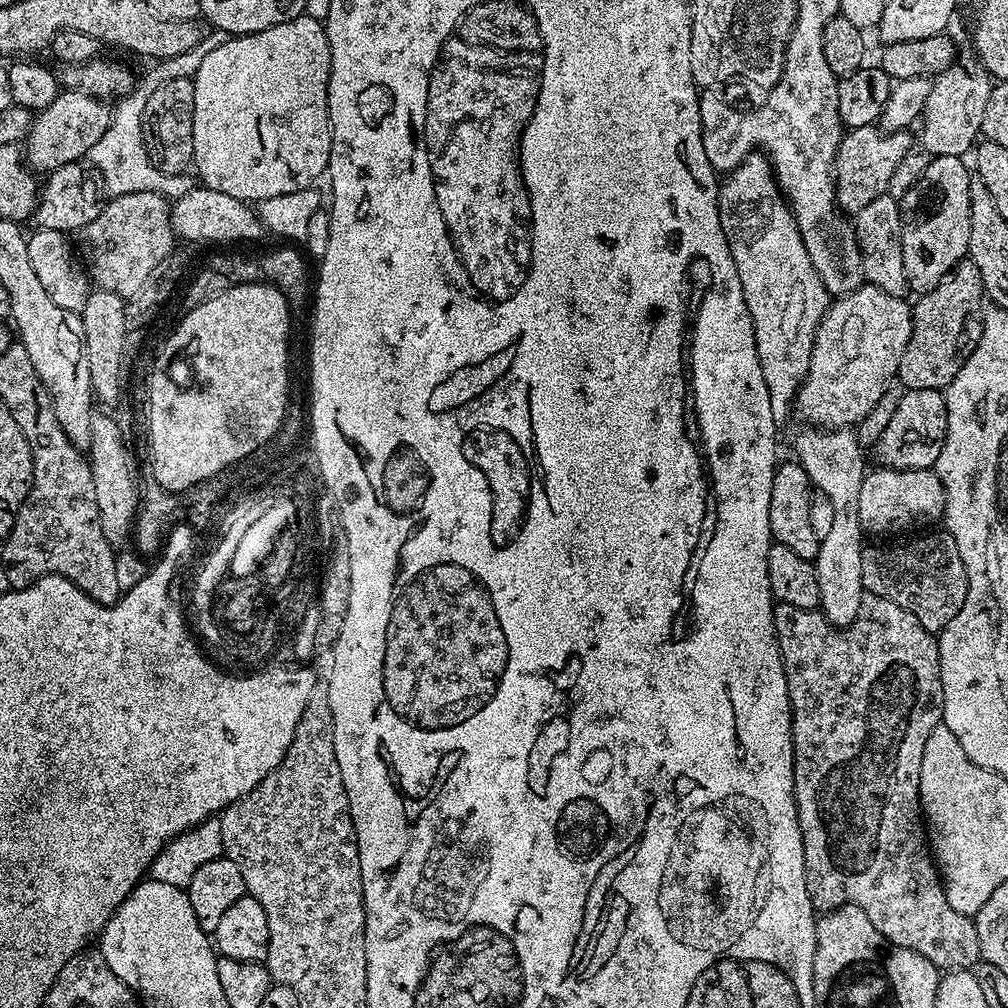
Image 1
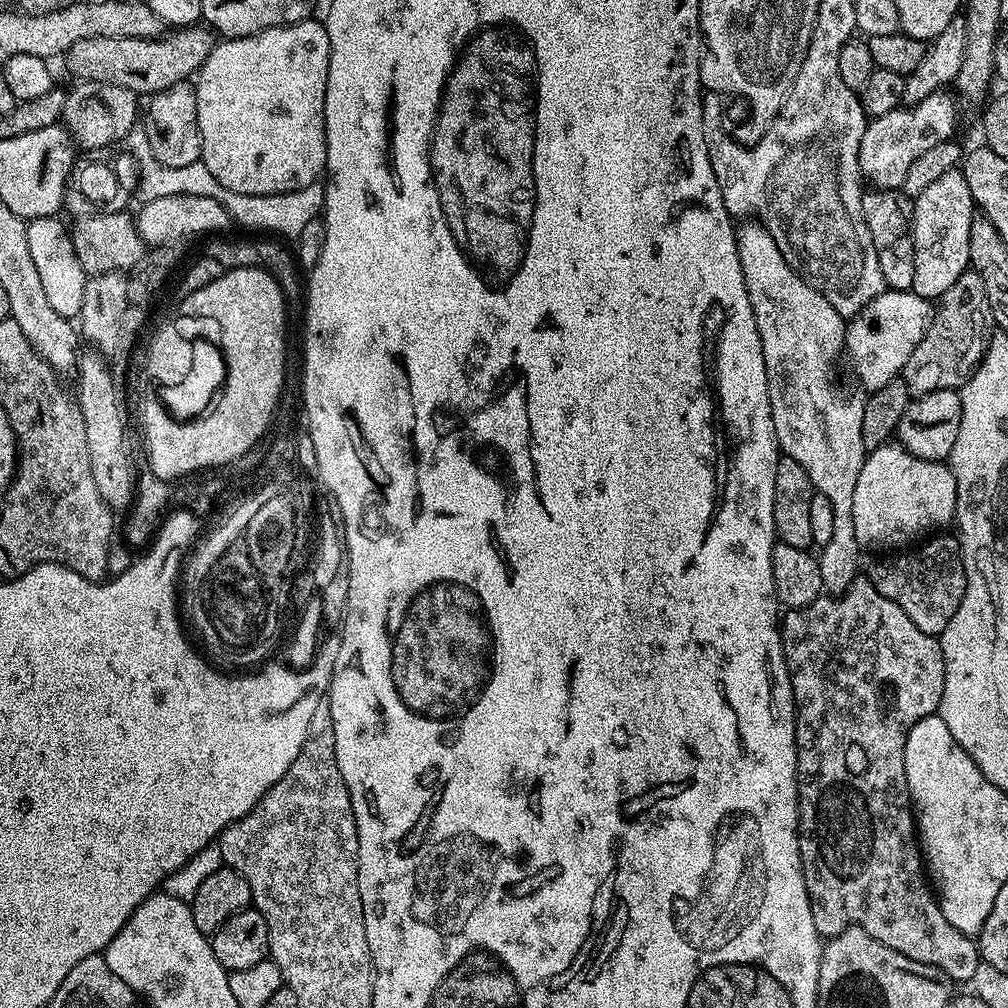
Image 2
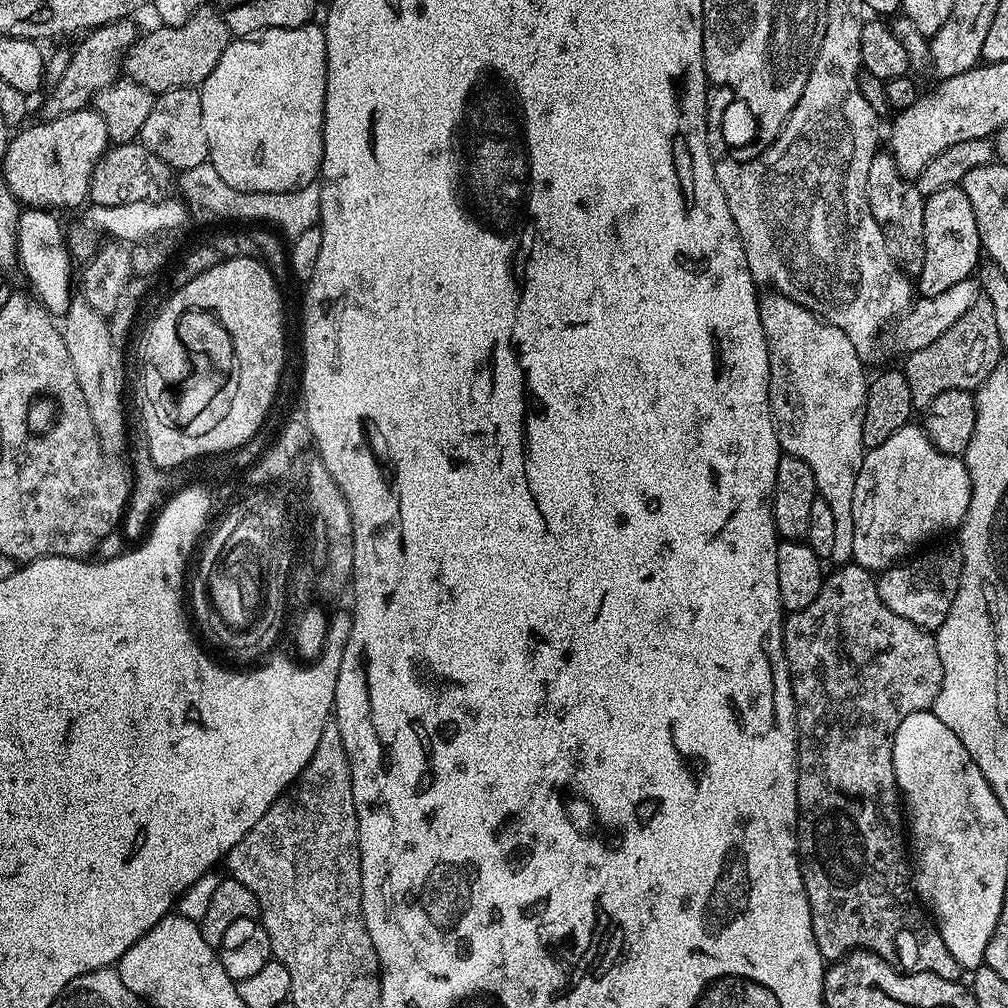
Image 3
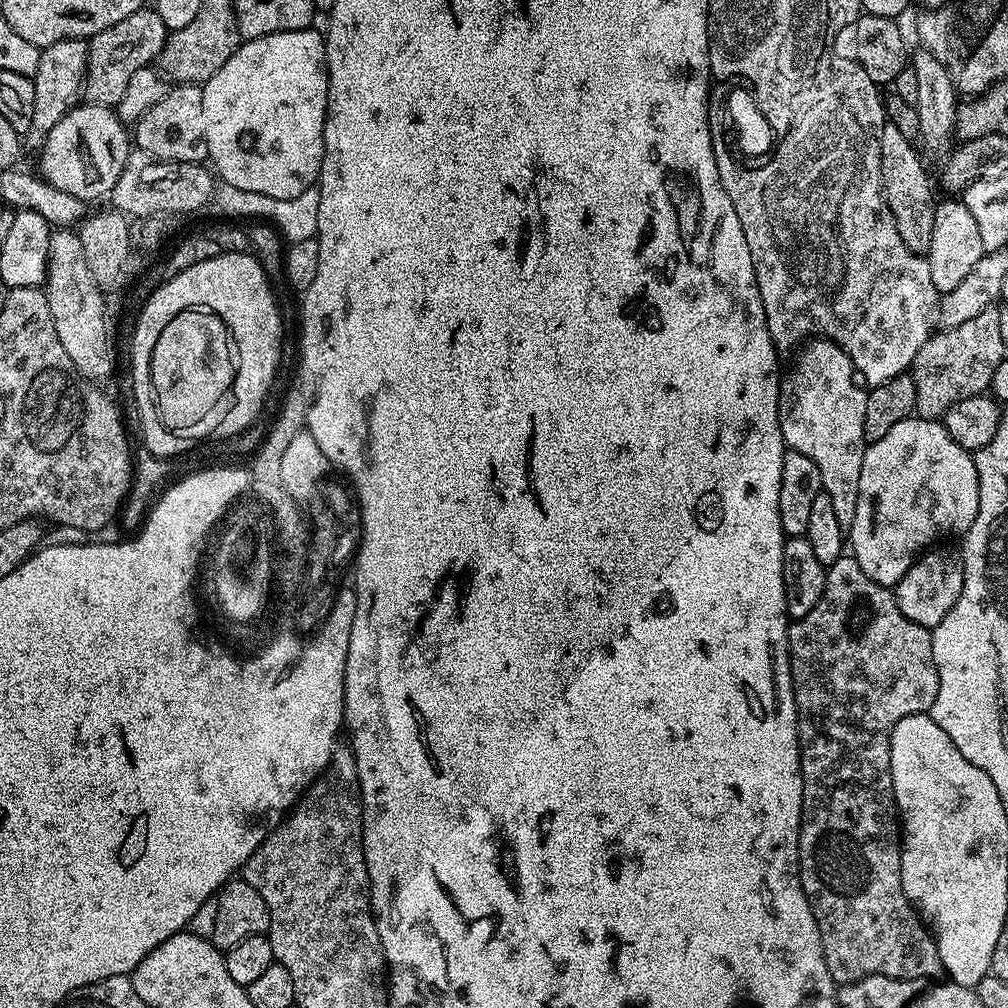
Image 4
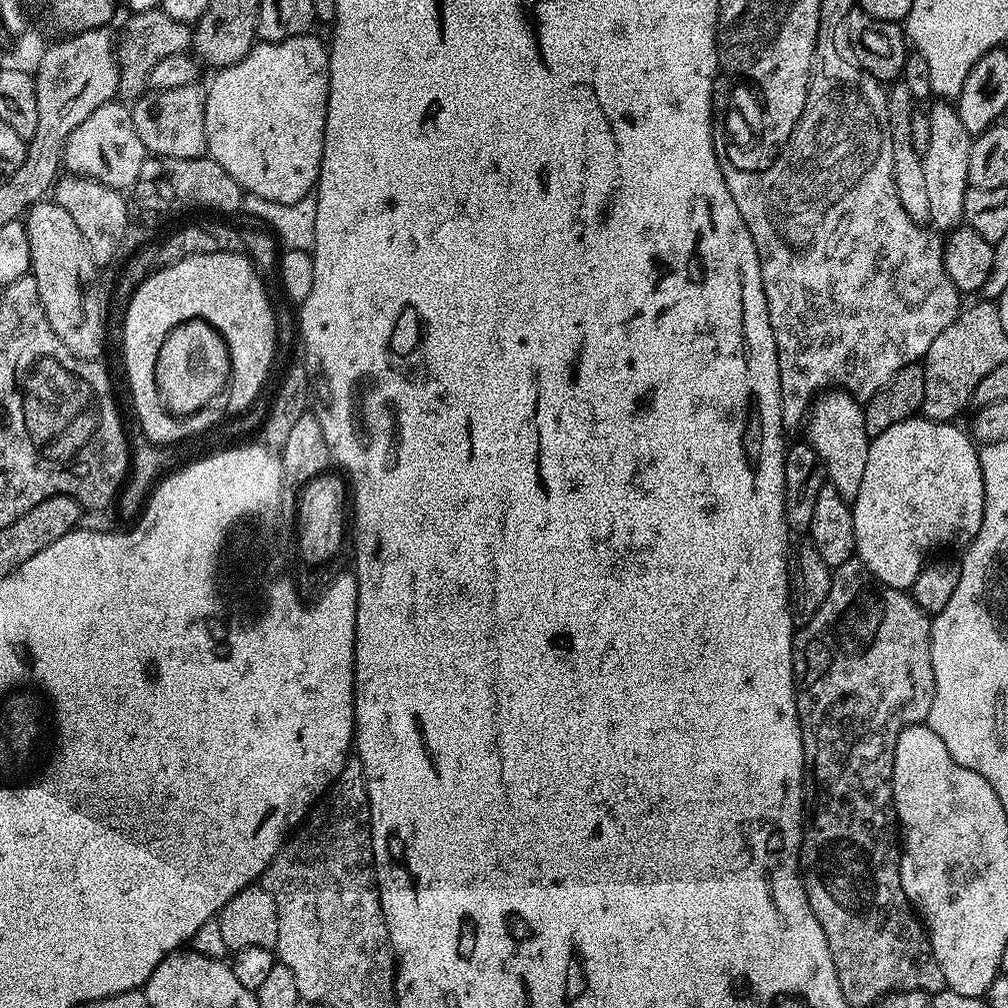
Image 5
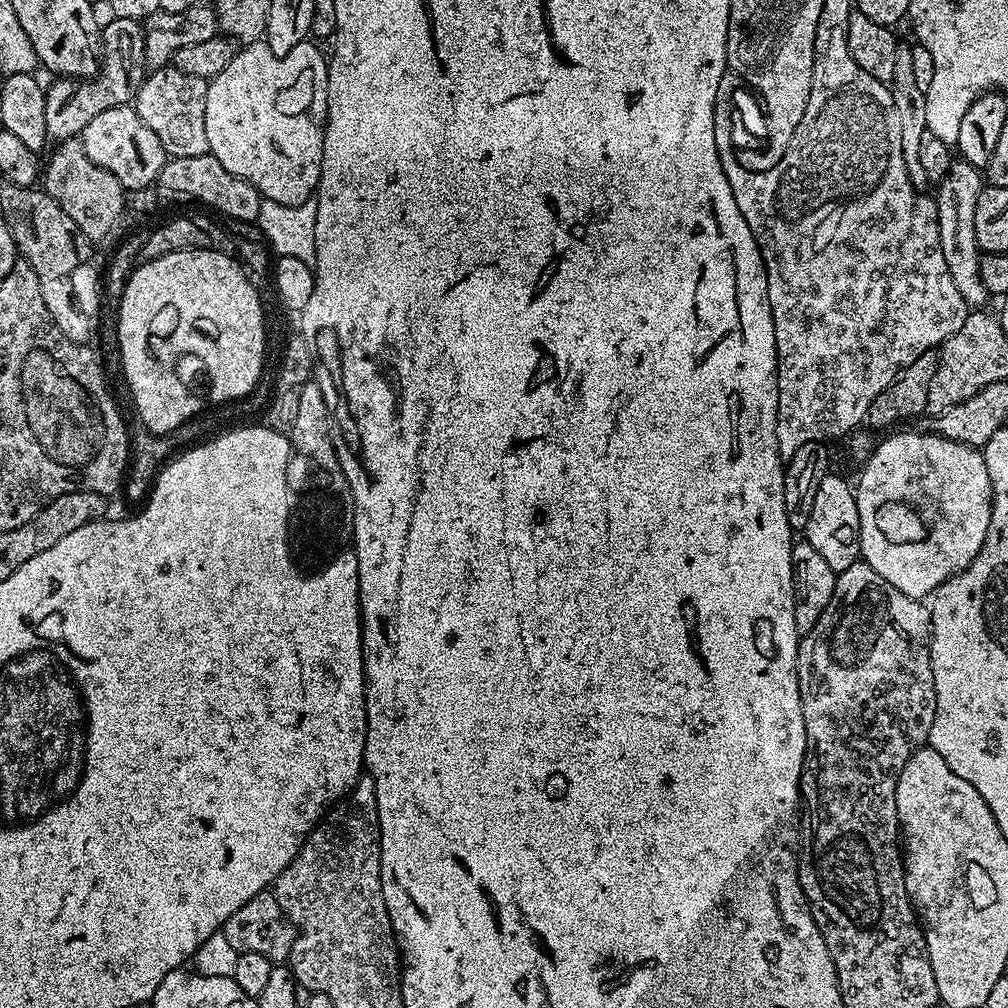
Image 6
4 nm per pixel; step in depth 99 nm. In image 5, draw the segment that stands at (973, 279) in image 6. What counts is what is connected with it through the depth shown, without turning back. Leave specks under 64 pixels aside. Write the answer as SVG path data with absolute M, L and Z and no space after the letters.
M938 100L927 111L930 122L930 141L928 148L921 155L922 174L925 175L925 189L928 191L931 225L940 232L949 232L957 227L964 217L965 192L970 187L968 182L970 146L973 133L966 130L958 118L956 107L946 100Z

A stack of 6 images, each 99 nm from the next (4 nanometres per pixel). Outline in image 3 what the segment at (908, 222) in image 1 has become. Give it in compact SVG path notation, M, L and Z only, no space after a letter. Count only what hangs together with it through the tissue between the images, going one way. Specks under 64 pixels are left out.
M951 184L926 197L924 245L926 262L922 262L918 277L921 297L942 294L950 290L950 286L969 279L977 271L982 260L978 222L974 222L974 206L970 206L970 198L966 198L963 187Z

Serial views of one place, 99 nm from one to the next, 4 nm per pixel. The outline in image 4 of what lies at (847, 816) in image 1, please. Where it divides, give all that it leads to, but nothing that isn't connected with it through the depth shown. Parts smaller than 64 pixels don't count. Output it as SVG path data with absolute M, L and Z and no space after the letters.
M845 554L838 558L838 562L827 565L824 573L824 589L822 590L822 598L818 598L818 606L814 606L814 610L810 610L810 614L806 614L801 620L792 620L788 626L788 661L792 667L792 693L794 694L794 702L796 703L796 733L800 739L800 769L802 770L802 814L800 815L800 881L802 882L802 890L806 894L806 898L810 902L810 910L816 919L818 926L818 934L822 938L822 950L826 958L826 966L830 970L833 981L837 985L853 984L856 980L861 980L867 976L889 976L895 980L931 980L939 981L945 975L942 966L942 958L938 958L938 950L933 933L926 927L923 919L918 915L912 903L906 898L906 894L902 890L902 874L900 873L900 842L902 839L902 828L898 823L898 813L896 810L896 799L894 798L894 790L892 789L892 771L890 770L890 742L892 741L892 731L898 722L902 722L902 718L907 716L919 716L928 714L932 711L932 703L938 698L938 670L934 666L934 654L932 653L932 634L929 629L918 626L918 622L910 622L910 618L906 618L906 614L902 614L902 610L898 610L898 602L892 588L883 588L878 582L874 582L874 578L866 578L866 574L862 574L862 566L858 566L858 562L850 554Z

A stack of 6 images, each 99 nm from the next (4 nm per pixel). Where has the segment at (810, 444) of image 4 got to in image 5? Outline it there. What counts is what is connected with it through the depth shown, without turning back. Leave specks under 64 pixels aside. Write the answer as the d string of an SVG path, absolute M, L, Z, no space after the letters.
M843 390L821 391L807 413L807 428L807 443L812 445L812 449L823 462L827 479L836 487L838 494L842 494L844 500L856 500L858 490L862 487L862 474L866 470L866 454L870 443L861 401L855 400L850 393Z

